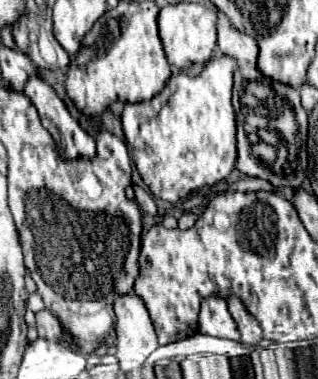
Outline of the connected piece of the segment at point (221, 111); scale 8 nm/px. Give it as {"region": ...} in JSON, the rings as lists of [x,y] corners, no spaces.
{"region":[[[215,50],[209,64],[197,76],[189,76],[187,72],[177,72],[169,78],[165,88],[147,102],[125,104],[121,114],[125,142],[131,146],[131,158],[149,186],[153,196],[165,202],[179,202],[189,196],[189,192],[199,190],[203,186],[213,186],[227,178],[237,162],[237,146],[235,146],[235,112],[231,106],[231,88],[233,88],[233,58]]]}

